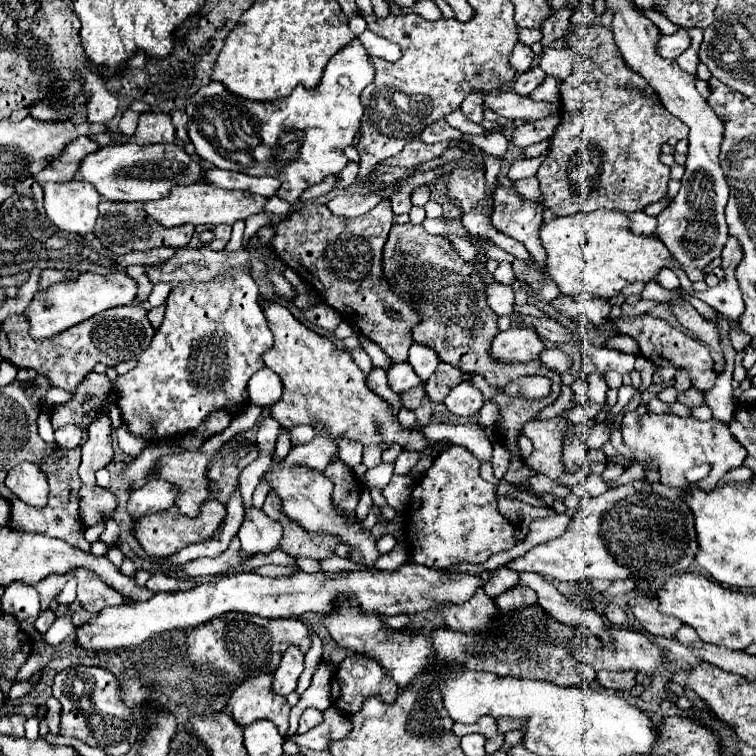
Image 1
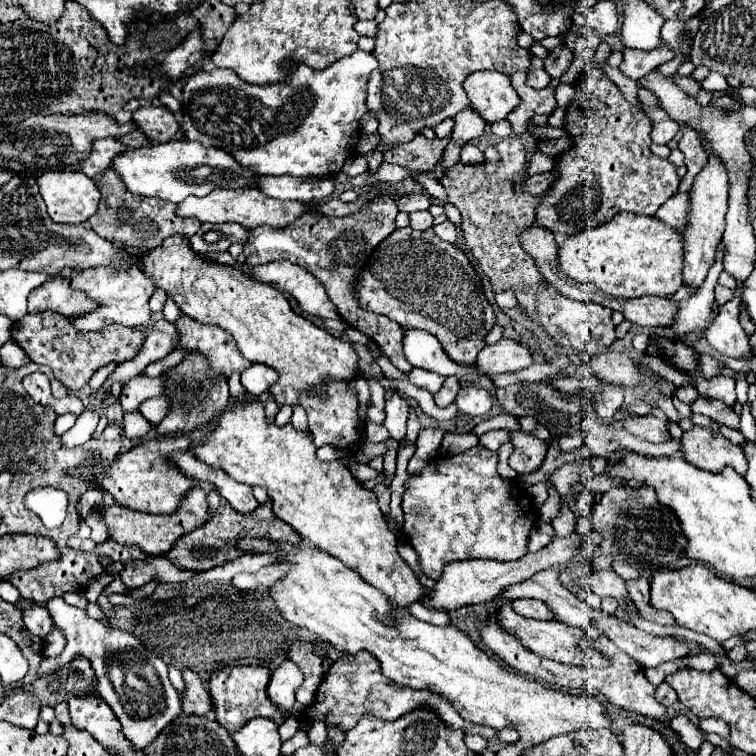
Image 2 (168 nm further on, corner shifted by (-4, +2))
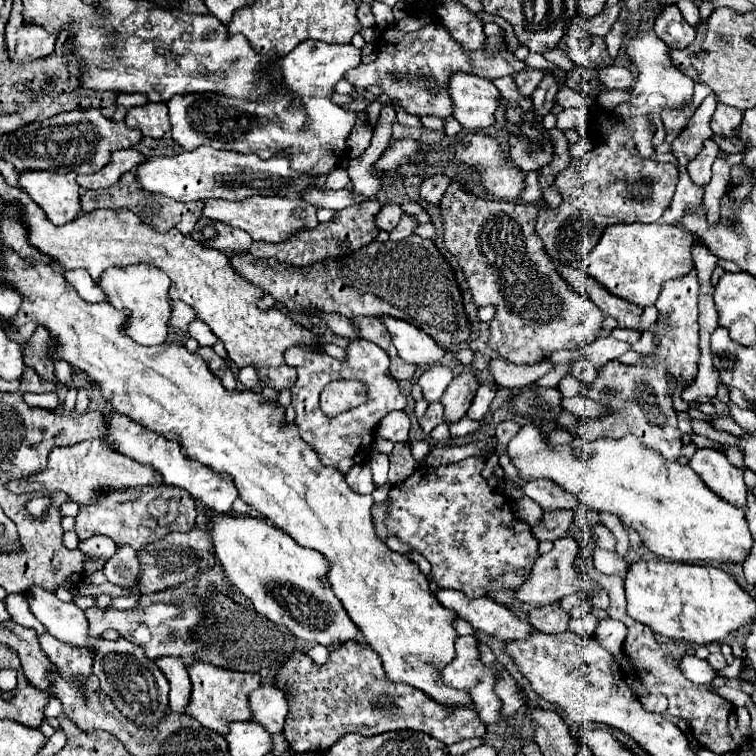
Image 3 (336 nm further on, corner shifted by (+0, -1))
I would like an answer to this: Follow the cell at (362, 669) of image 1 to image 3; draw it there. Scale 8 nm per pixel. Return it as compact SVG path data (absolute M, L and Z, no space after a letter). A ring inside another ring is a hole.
M345 641L341 647L333 649L325 665L315 665L307 653L293 653L277 671L275 685L289 693L289 715L283 737L291 753L325 753L347 733L371 737L387 731L411 729L429 733L445 745L485 735L485 725L479 721L475 709L443 709L443 705L431 701L423 691L389 681L383 675L379 655L361 641Z

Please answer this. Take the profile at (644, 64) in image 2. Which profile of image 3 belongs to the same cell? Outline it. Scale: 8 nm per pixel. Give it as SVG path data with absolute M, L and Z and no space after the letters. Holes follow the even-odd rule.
M611 65L611 67L603 67L595 81L599 81L605 89L613 91L613 89L629 89L633 85L633 73L621 65Z

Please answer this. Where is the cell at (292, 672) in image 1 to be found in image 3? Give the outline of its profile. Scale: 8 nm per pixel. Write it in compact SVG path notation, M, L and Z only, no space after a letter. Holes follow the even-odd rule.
M261 685L257 691L249 695L249 709L253 723L261 723L267 733L275 735L283 731L287 717L287 701L283 701L283 693L275 689L275 685Z

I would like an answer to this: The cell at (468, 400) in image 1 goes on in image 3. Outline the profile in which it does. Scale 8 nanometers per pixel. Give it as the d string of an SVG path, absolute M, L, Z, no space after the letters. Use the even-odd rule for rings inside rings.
M489 383L479 385L479 389L477 389L475 397L473 397L473 403L471 403L469 411L467 411L467 417L473 419L473 421L481 421L483 415L487 413L487 409L489 409L491 401L495 399L495 393L497 393L495 385L489 385Z

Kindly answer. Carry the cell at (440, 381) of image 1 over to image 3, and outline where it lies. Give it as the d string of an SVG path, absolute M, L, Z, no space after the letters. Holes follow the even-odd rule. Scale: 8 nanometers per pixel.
M431 403L427 407L427 413L419 419L419 425L421 425L423 433L431 433L441 423L443 423L443 409L441 409L439 403Z

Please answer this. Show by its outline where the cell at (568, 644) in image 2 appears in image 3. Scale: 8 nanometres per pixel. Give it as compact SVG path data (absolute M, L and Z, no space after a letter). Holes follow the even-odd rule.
M437 589L435 597L441 605L455 611L461 619L471 623L475 629L485 631L503 641L515 641L529 637L535 629L523 621L519 621L505 605L495 603L489 597L469 599L455 589Z

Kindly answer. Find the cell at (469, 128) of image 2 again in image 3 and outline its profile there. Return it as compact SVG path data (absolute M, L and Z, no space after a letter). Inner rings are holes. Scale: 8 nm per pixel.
M435 175L435 177L427 177L421 185L421 199L427 201L427 203L433 203L433 205L439 205L445 189L449 187L449 179L443 177L443 175Z

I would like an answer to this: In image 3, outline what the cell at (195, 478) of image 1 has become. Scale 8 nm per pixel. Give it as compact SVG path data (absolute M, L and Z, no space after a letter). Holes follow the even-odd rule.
M91 439L83 443L75 443L61 449L51 449L47 467L39 473L33 473L29 477L9 481L5 487L11 493L27 493L27 491L63 491L71 501L79 505L87 505L91 497L95 497L95 489L129 489L129 487L143 487L143 485L159 485L163 483L163 477L159 471L151 469L149 465L143 465L139 461L133 461L131 457L125 457L121 453L115 453L113 449L107 449L103 441Z

